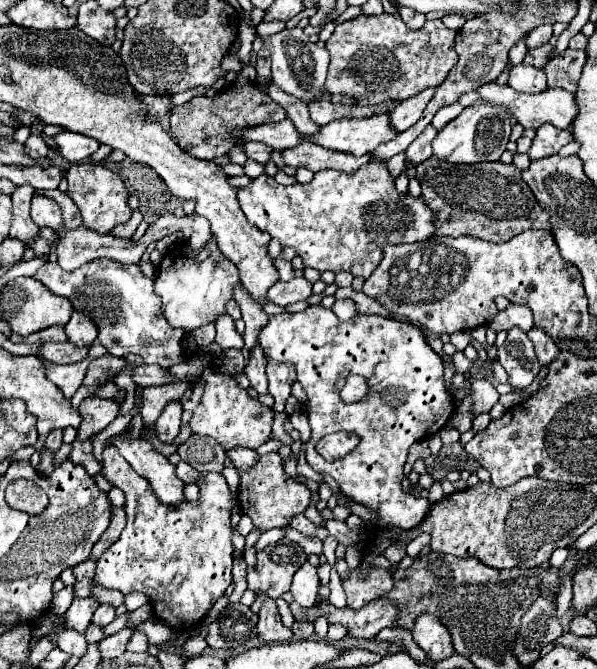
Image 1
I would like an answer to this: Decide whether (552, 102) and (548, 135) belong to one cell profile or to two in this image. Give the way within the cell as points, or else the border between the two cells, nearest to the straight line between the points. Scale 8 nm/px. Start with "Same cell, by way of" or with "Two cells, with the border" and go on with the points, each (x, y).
Two cells, with the border (536, 130), (538, 130), (542, 125), (545, 124), (552, 124), (554, 127), (557, 127), (558, 129), (572, 130)

